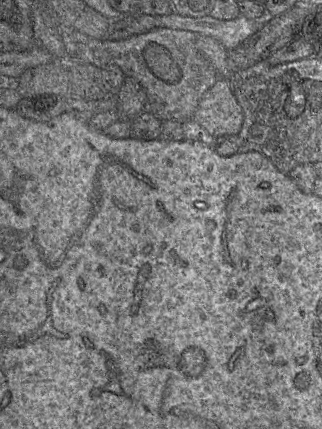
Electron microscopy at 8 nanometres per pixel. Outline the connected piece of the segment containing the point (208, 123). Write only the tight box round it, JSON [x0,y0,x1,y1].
[192,77,243,138]

